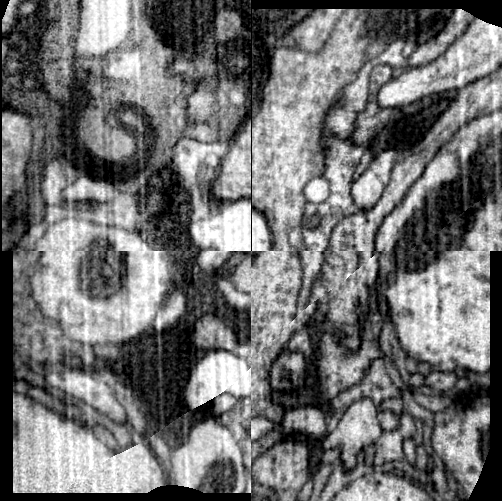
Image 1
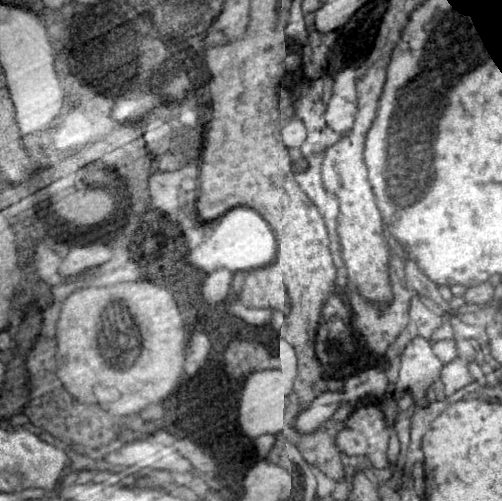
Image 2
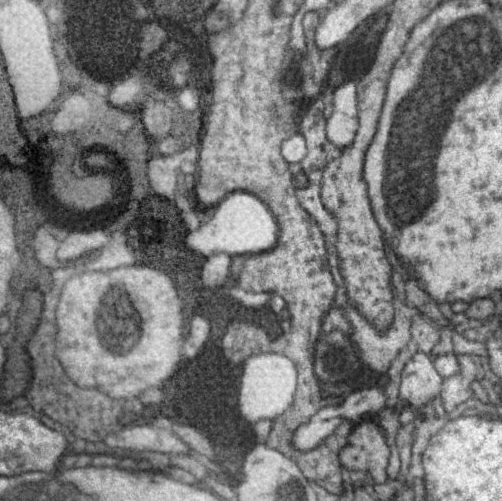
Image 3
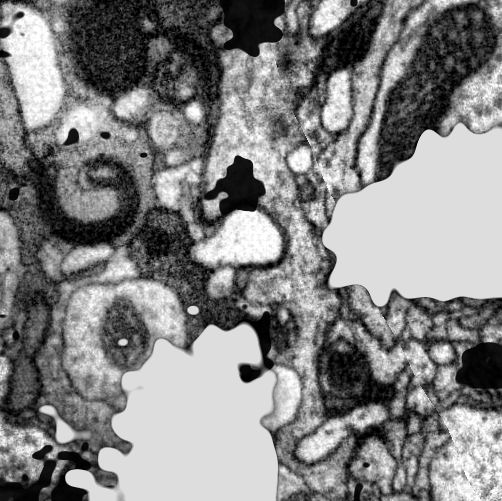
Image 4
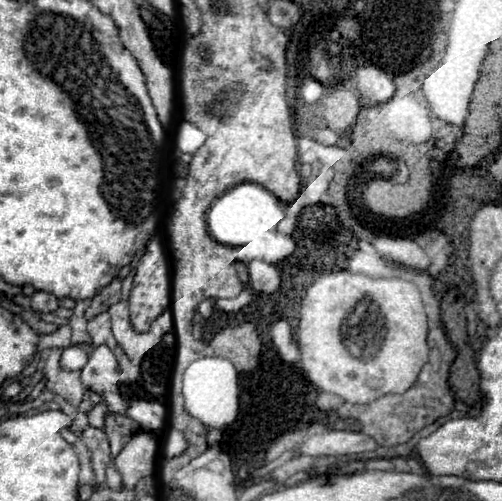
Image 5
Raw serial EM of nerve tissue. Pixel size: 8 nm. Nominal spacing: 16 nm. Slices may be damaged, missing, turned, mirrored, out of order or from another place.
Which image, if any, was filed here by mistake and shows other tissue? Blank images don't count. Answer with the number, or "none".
none

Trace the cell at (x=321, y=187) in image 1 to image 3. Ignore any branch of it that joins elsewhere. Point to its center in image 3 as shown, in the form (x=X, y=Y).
(x=295, y=148)

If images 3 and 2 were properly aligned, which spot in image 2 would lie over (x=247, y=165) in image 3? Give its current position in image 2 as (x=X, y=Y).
(x=247, y=181)

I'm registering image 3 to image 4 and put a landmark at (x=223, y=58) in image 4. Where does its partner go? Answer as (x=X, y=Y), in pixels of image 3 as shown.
(x=217, y=46)

